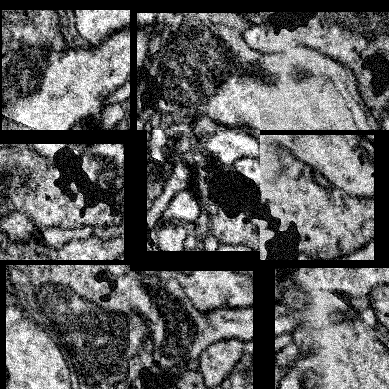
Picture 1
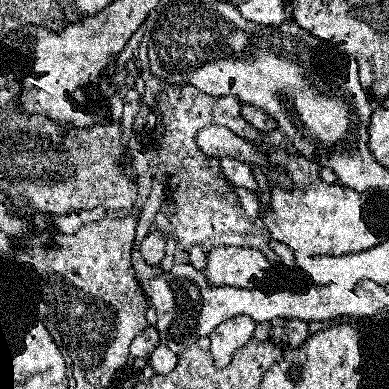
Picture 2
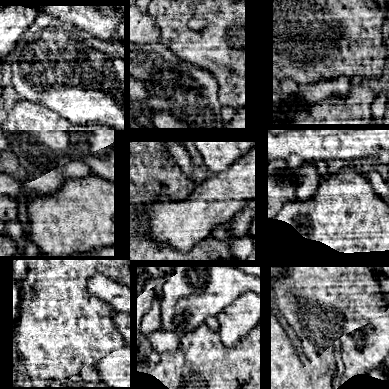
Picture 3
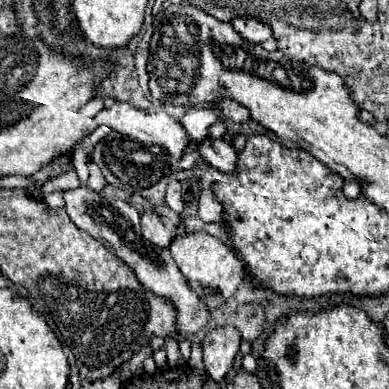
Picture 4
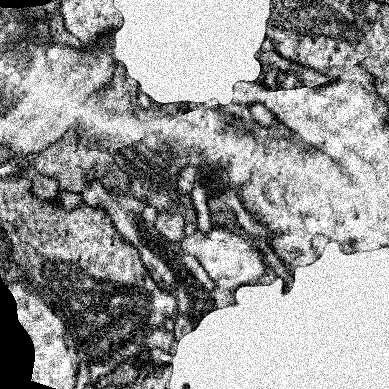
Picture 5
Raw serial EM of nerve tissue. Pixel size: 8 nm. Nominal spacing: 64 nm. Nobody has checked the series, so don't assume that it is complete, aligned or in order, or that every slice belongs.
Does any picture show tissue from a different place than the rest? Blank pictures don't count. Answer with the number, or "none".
none

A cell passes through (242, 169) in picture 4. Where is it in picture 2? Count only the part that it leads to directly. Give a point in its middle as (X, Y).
(311, 219)

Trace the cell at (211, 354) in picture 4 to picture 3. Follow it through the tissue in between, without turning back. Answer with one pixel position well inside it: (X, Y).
(241, 319)

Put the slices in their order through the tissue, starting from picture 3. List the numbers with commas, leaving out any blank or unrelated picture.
3, 2, 1, 5, 4

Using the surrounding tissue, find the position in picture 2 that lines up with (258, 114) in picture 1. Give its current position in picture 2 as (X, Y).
(248, 89)

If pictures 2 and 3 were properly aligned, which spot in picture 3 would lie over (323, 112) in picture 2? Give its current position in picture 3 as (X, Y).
(47, 130)

